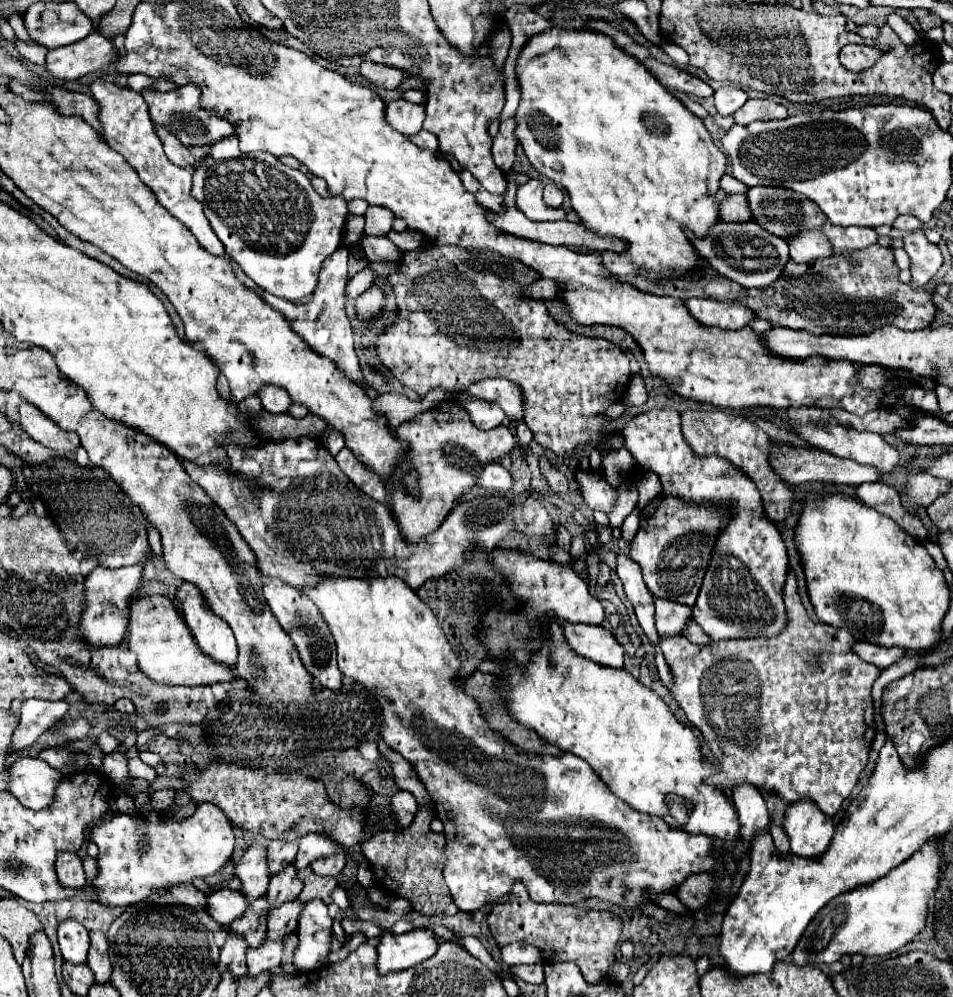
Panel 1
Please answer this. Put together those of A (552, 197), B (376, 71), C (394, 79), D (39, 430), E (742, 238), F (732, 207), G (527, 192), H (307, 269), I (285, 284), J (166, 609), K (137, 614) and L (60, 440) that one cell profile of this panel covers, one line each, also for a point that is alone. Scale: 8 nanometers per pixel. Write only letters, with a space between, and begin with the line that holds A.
A
B C
D L
E
F
G
H I
J K

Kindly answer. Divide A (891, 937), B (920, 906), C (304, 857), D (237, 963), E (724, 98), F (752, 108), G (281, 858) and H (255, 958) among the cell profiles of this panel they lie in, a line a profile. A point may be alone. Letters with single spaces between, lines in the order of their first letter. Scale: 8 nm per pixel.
A B
C
D
E
F
G
H

